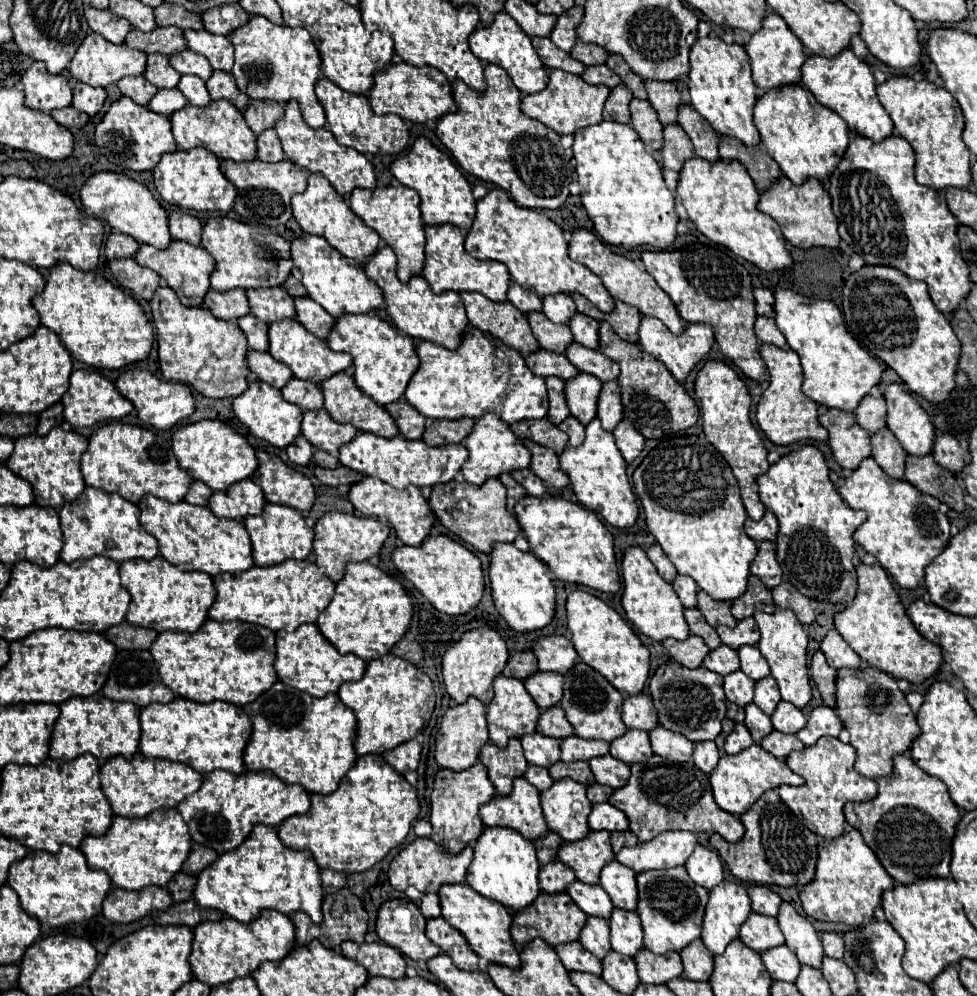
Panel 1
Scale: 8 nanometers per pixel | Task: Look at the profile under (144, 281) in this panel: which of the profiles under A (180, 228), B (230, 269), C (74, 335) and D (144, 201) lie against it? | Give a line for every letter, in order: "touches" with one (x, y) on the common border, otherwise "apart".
A: apart
B: apart
C: touches (128, 291)
D: apart

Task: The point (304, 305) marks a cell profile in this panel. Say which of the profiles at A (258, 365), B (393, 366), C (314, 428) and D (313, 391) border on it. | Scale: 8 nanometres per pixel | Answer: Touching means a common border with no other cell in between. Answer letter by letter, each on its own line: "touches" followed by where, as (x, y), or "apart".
A: apart
B: touches (330, 329)
C: apart
D: apart

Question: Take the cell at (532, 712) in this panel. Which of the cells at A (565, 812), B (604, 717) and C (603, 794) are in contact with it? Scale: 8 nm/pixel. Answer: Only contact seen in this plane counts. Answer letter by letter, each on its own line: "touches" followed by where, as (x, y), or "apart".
A: apart
B: apart
C: apart

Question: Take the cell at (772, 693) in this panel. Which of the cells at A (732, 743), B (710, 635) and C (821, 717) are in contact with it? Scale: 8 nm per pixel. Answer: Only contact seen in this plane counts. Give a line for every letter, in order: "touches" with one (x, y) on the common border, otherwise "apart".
A: apart
B: apart
C: apart

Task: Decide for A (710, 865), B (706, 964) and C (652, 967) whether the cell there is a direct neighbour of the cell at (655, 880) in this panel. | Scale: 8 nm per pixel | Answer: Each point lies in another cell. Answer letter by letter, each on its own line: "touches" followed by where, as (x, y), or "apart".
A: touches (693, 880)
B: touches (688, 943)
C: touches (660, 954)

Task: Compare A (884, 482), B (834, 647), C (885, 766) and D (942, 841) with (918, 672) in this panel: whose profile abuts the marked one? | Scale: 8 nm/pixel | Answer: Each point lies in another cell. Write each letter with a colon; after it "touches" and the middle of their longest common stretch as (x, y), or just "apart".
A: touches (885, 571)
B: touches (847, 642)
C: touches (883, 671)
D: apart

